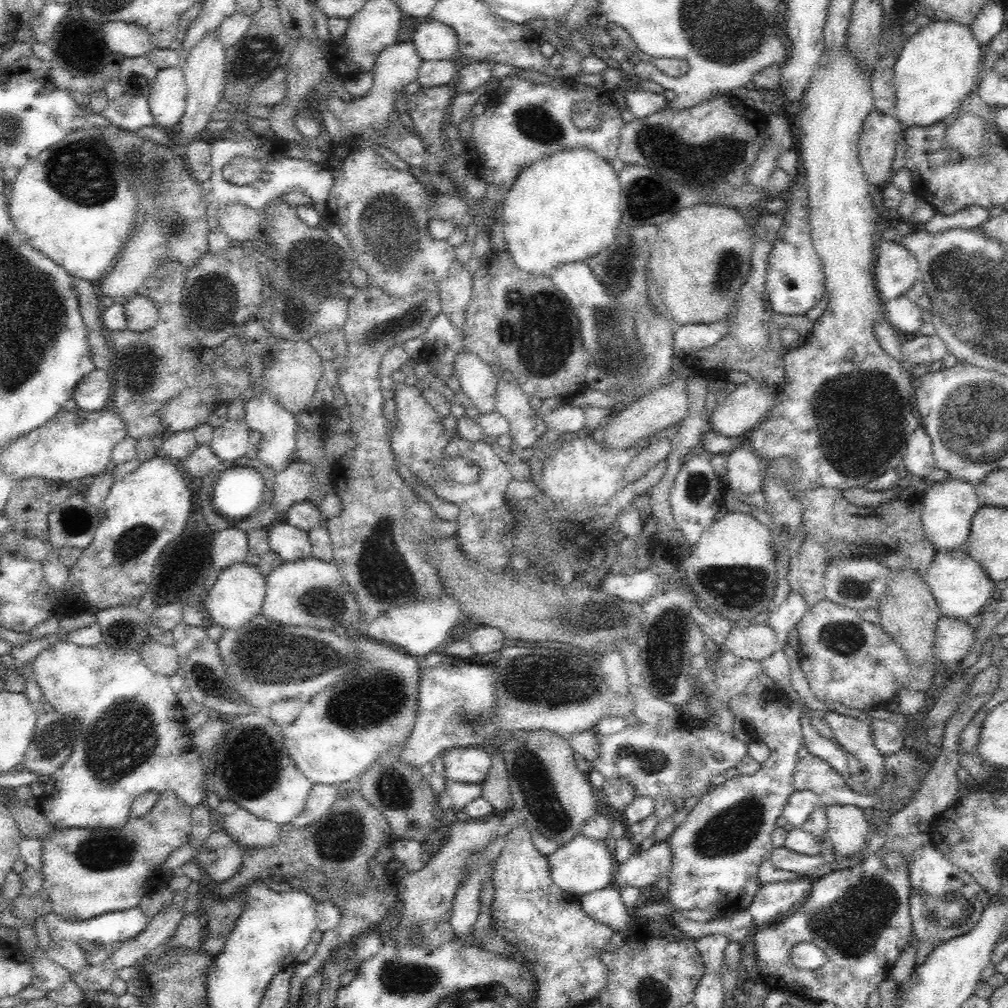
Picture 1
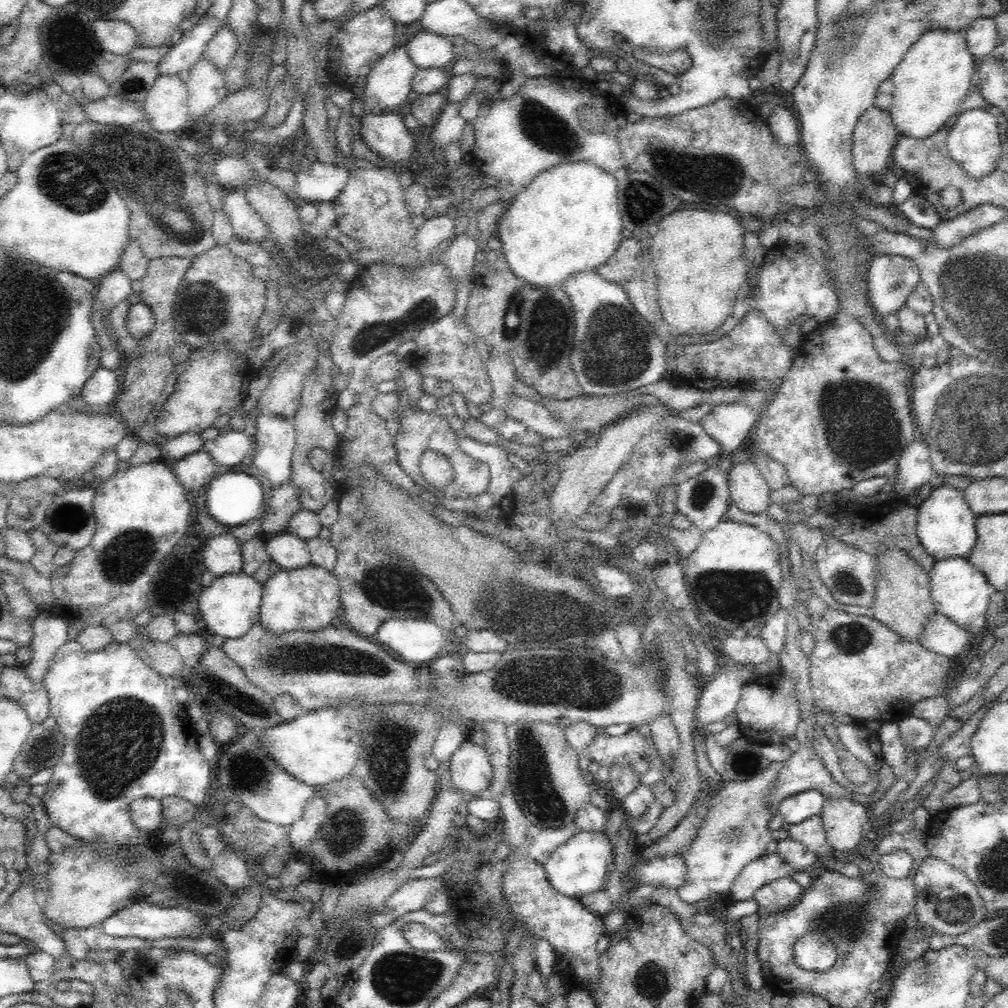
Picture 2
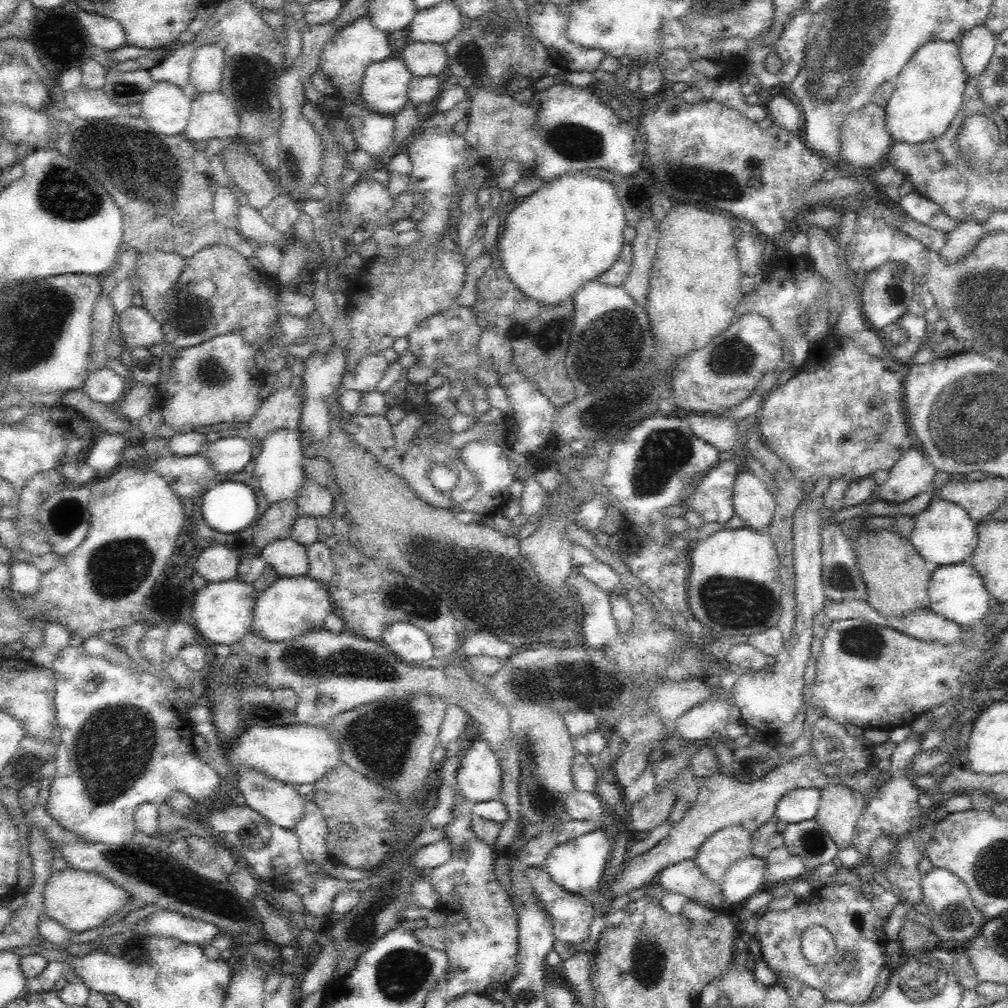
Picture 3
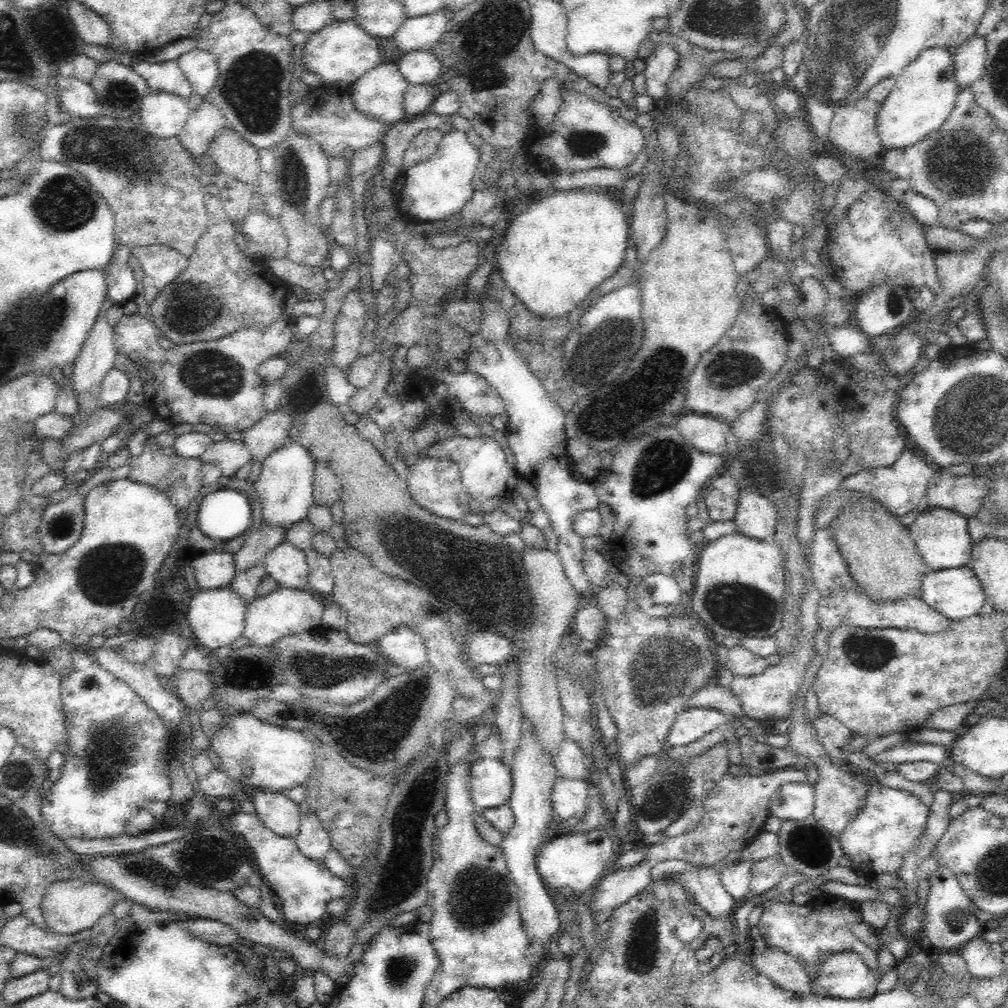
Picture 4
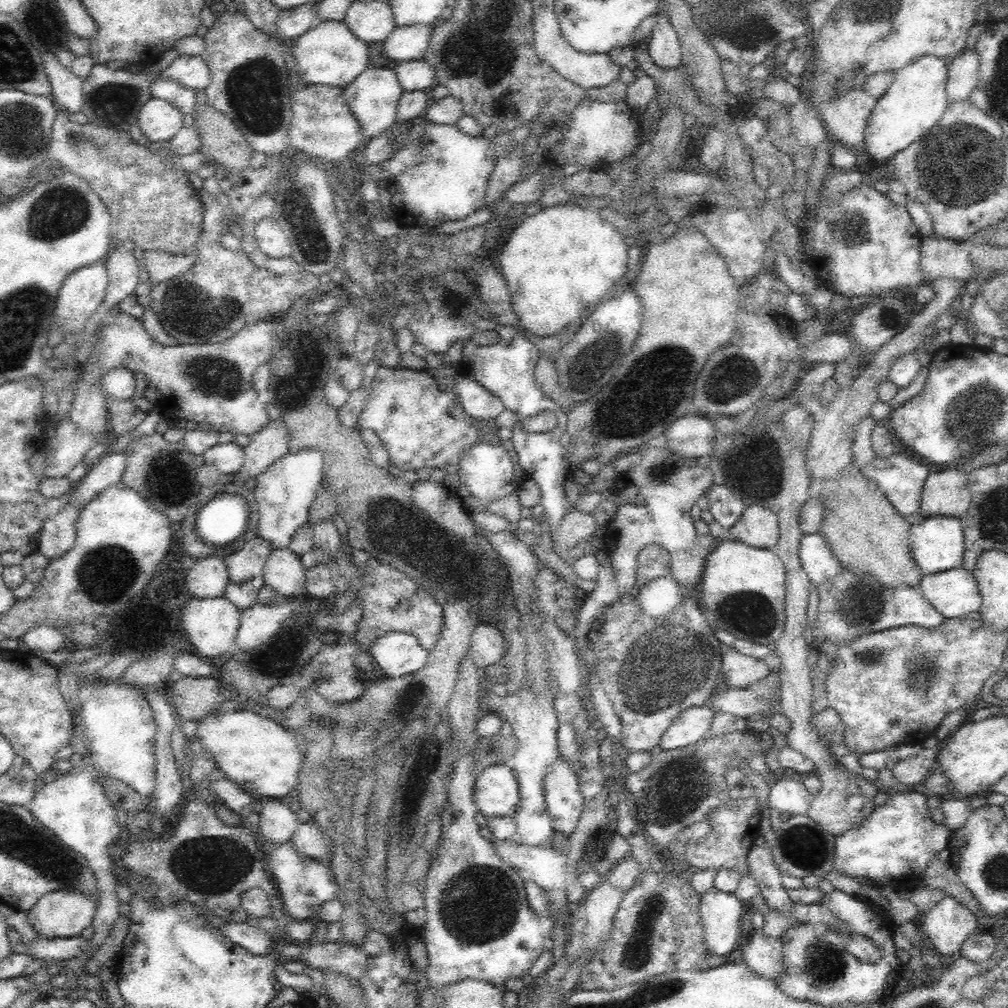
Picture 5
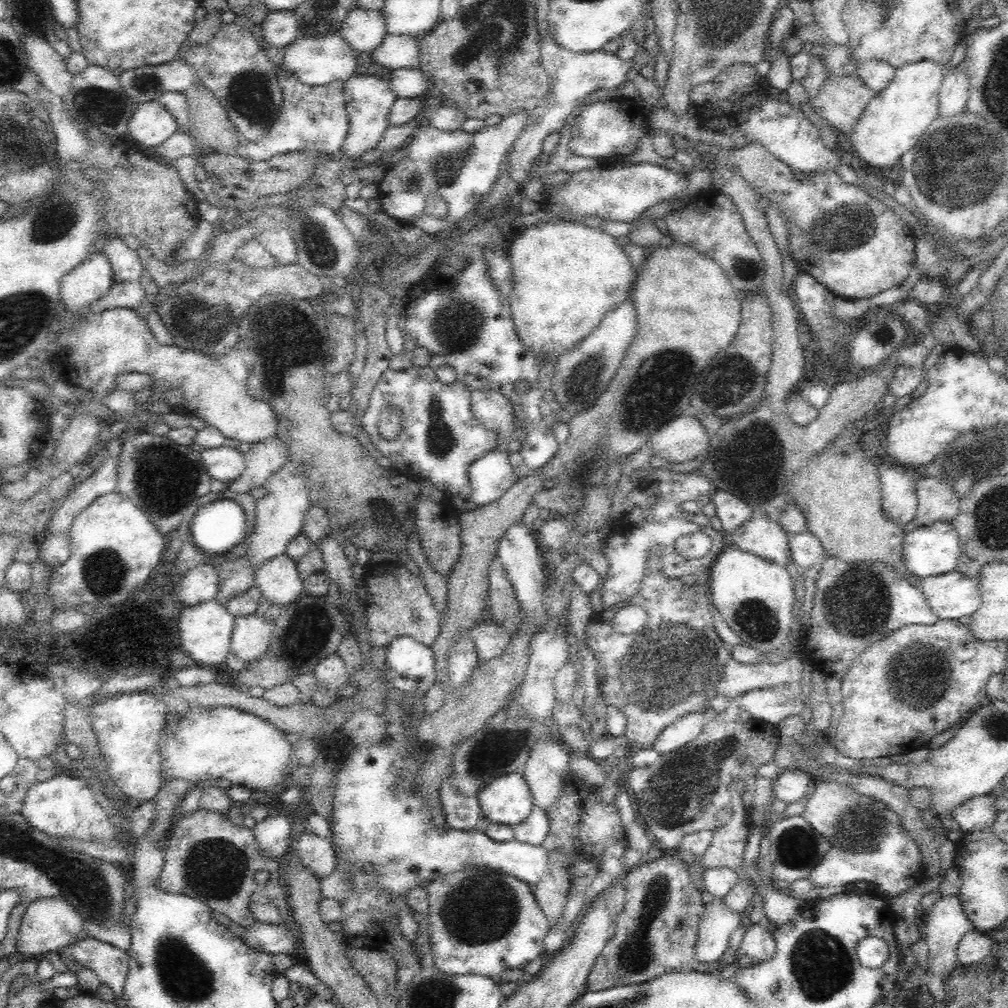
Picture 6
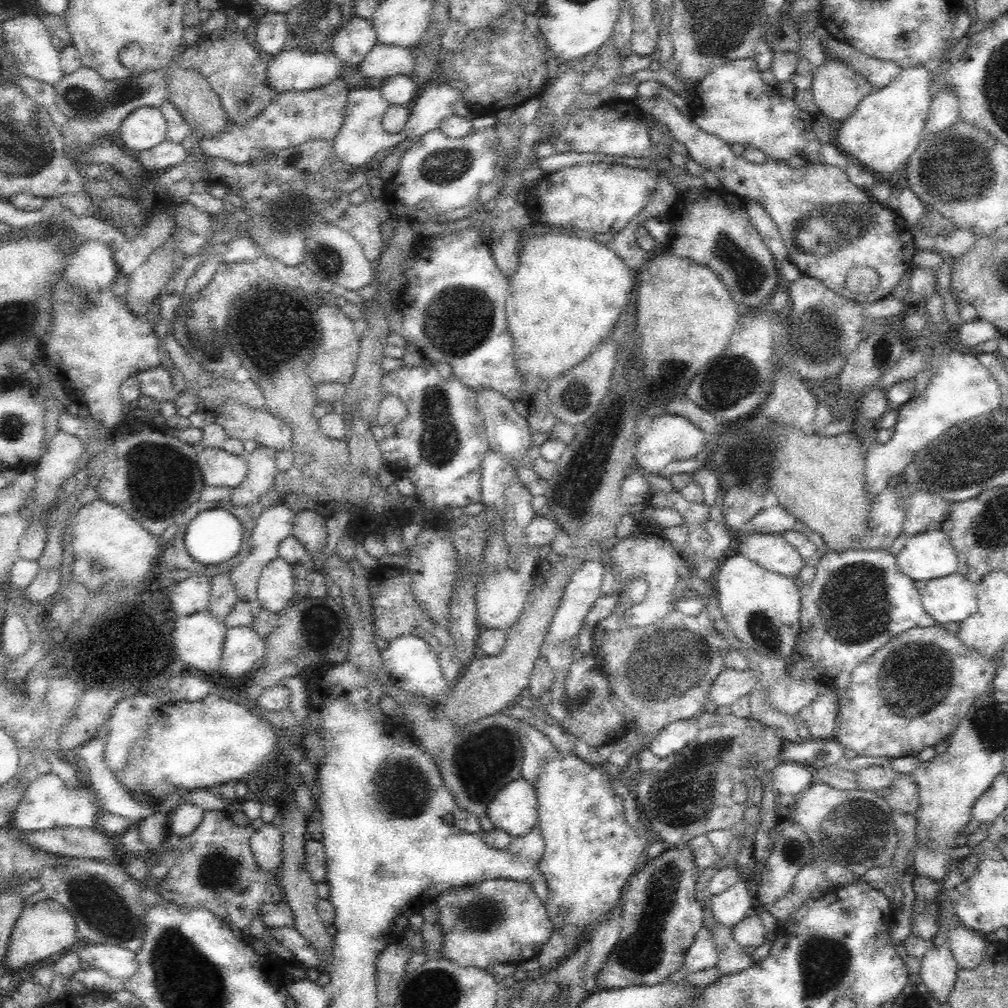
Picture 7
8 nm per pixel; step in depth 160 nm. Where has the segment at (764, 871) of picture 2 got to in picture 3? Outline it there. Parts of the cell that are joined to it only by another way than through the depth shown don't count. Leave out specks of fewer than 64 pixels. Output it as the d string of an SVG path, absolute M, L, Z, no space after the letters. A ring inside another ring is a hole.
M752 854L737 860L722 878L722 894L726 903L738 904L763 888L766 861Z

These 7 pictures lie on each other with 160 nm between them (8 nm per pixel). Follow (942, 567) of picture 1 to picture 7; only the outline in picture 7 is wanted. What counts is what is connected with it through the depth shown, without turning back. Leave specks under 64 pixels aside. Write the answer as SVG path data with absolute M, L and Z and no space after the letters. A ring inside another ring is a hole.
M961 574L935 578L919 590L921 603L938 625L961 623L977 611L976 583Z

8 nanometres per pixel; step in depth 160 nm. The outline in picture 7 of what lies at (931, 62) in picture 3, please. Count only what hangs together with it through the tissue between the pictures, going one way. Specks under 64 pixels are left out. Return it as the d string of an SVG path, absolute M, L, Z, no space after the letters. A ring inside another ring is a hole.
M924 66L901 69L900 74L892 82L862 98L856 110L841 121L837 134L837 147L840 152L849 154L852 161L860 162L862 167L866 166L874 172L890 174L902 168L924 137L924 124L933 97L930 94L930 85L934 83L933 73Z

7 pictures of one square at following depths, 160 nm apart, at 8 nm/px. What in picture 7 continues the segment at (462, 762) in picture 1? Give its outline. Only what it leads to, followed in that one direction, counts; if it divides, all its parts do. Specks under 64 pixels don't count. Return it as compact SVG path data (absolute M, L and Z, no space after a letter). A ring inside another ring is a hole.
M520 778L509 782L496 794L496 798L490 802L486 813L495 828L506 831L512 838L528 834L537 826L537 793L535 786Z

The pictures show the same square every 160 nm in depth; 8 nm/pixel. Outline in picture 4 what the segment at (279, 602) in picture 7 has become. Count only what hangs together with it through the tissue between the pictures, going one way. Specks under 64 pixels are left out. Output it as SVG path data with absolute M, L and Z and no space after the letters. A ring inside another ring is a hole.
M286 541L266 555L263 567L284 589L308 588L309 566L305 552Z

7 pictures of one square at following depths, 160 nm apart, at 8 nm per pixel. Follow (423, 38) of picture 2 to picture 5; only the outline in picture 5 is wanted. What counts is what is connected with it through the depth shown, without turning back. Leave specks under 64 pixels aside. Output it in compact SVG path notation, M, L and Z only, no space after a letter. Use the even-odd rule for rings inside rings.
M422 60L401 62L395 66L395 71L404 91L430 91L435 85L434 69Z

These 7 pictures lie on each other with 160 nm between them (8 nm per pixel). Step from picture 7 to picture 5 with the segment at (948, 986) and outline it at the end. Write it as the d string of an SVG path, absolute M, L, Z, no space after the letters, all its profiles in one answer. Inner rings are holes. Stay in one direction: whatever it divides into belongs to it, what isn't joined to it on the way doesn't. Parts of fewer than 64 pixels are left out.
M946 895L936 906L925 913L921 932L928 934L939 956L956 957L966 938L977 928L977 916Z

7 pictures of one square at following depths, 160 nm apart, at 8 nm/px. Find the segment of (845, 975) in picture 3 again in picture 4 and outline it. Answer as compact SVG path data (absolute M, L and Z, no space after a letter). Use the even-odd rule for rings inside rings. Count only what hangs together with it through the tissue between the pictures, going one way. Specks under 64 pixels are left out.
M830 893L814 897L807 905L799 905L792 901L781 902L773 898L763 903L762 915L756 928L766 939L768 948L783 950L797 958L804 965L811 980L814 980L820 968L818 964L826 954L830 953L846 951L856 953L860 950L860 955L870 968L878 966L877 953L866 950L866 945L858 941L855 934L850 931L854 924L863 921L860 916L858 904Z

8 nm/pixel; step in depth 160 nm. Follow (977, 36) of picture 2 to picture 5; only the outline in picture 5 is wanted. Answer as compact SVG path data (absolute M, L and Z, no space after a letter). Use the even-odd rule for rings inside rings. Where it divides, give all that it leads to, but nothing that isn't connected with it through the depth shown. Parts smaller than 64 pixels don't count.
M964 49L958 56L948 61L946 95L948 102L966 100L978 84L978 53L974 49Z

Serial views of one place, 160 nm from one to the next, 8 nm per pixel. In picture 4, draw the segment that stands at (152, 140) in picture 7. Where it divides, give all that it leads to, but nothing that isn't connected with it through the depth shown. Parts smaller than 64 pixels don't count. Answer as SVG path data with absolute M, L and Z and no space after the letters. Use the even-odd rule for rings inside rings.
M151 90L137 111L146 132L154 137L172 138L184 128L191 108L185 98Z

